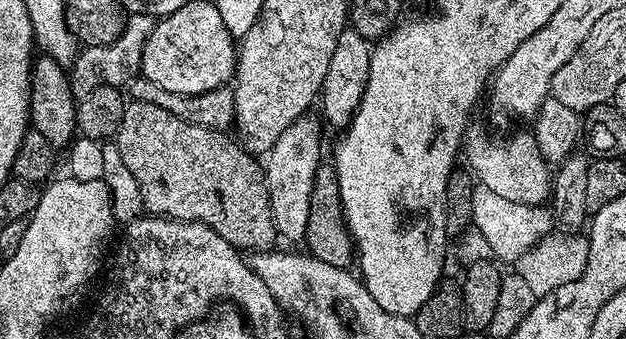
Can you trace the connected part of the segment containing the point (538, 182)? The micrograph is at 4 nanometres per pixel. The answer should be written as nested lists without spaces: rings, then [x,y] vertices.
[[[471,127],[465,134],[465,157],[466,153],[466,168],[473,174],[474,180],[482,188],[509,199],[509,203],[533,205],[546,202],[552,196],[552,170],[530,132],[517,134],[515,141],[487,141],[485,130]]]

